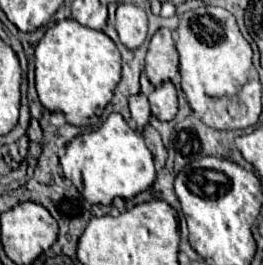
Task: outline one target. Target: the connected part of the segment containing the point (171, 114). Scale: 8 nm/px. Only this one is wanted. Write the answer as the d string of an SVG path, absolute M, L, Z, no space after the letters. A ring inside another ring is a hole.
M166 81L164 85L156 87L150 95L150 111L152 117L160 119L160 121L172 121L178 113L178 105L176 105L176 89L170 81Z

